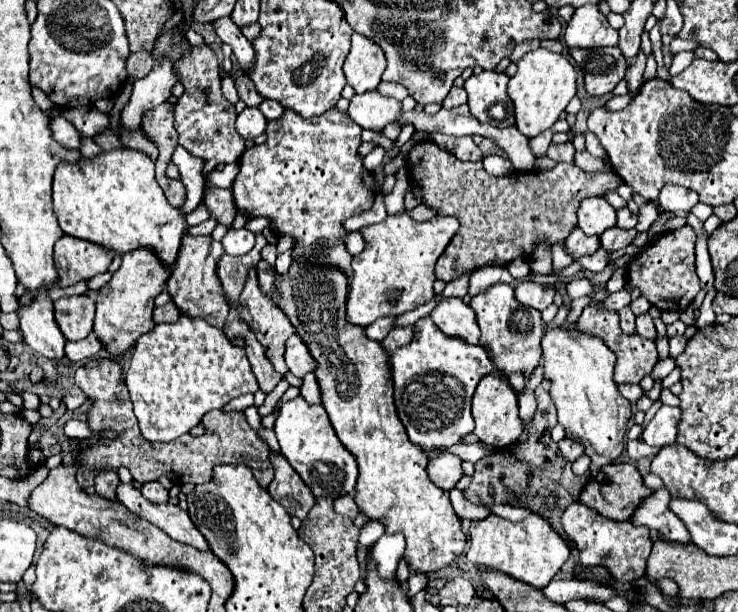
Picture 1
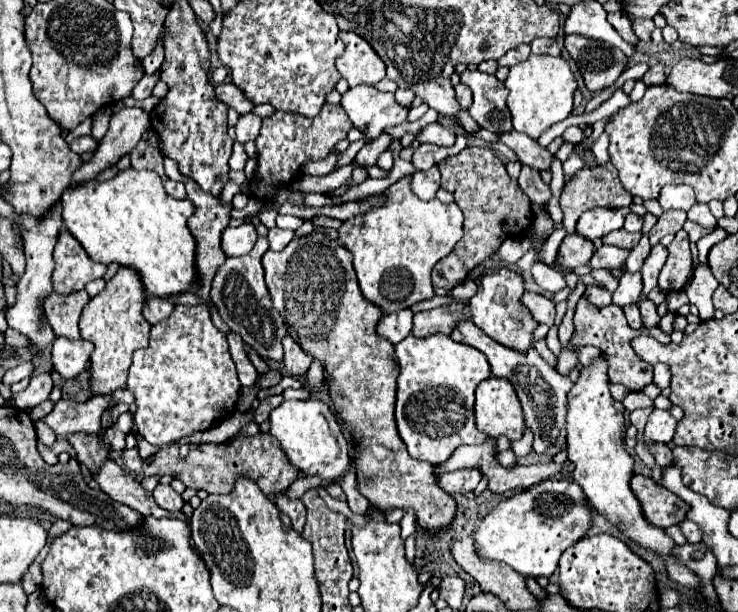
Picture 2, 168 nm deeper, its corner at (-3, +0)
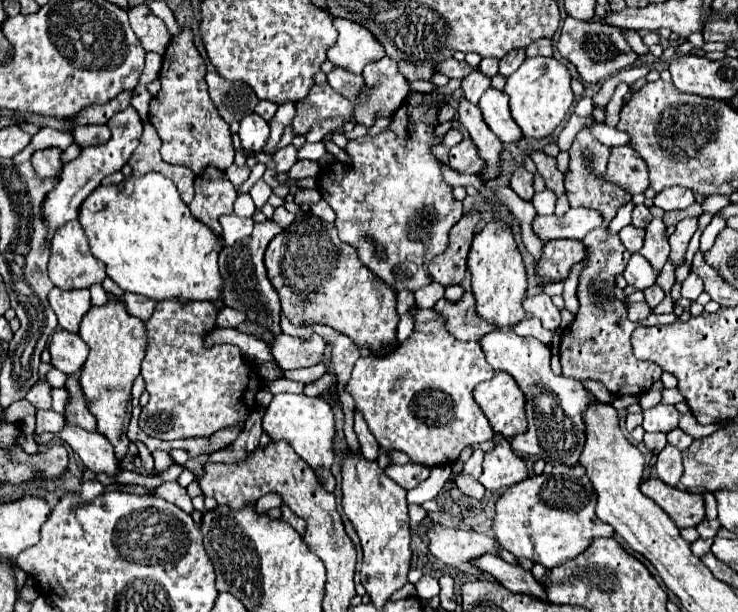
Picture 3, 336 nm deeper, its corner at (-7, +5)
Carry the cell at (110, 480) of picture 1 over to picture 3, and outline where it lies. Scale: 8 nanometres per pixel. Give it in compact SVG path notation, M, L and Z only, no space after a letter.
M68 376L66 388L70 392L70 404L66 408L66 420L68 420L68 424L80 426L80 428L84 428L88 432L96 432L96 418L86 408L86 398L82 394L82 388L80 388L78 380L72 378L72 376Z

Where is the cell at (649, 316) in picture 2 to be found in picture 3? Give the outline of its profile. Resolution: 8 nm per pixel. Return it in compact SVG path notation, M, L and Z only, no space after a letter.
M654 284L648 290L644 290L644 298L646 298L646 304L654 310L664 300L664 290L658 284Z

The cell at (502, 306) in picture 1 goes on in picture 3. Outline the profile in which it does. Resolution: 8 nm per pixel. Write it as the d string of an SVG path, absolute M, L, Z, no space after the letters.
M490 222L480 234L476 234L468 256L468 270L472 272L472 292L476 298L476 312L486 322L492 322L492 326L500 330L504 328L508 330L518 322L530 318L530 314L522 310L528 274L508 226L504 226L502 222Z

